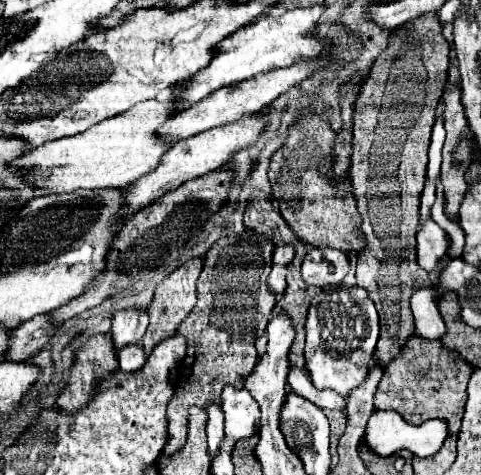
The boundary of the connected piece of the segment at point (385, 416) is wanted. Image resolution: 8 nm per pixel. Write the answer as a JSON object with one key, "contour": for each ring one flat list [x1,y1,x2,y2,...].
{"contour":[[375,411,369,417,367,429,365,429,367,445,381,457,393,455,401,449,407,449,407,451,411,451,413,455,419,455,419,457,429,457,443,447,447,435,449,435,449,427,447,427,445,419,429,419,421,425,409,425,405,419,401,419,401,415,397,411]]}

